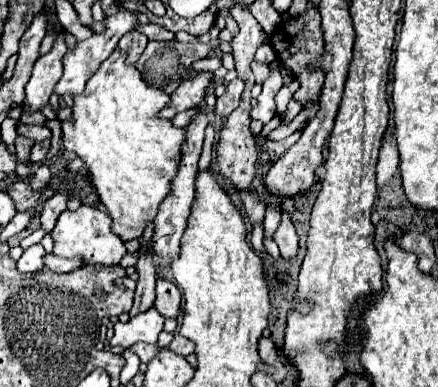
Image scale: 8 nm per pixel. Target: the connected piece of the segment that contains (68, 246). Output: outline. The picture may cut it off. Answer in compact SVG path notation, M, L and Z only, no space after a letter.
M80 206L78 210L70 212L64 210L56 222L56 228L52 230L54 238L54 256L62 258L80 258L84 266L114 266L126 256L124 242L112 232L110 216L98 208Z

